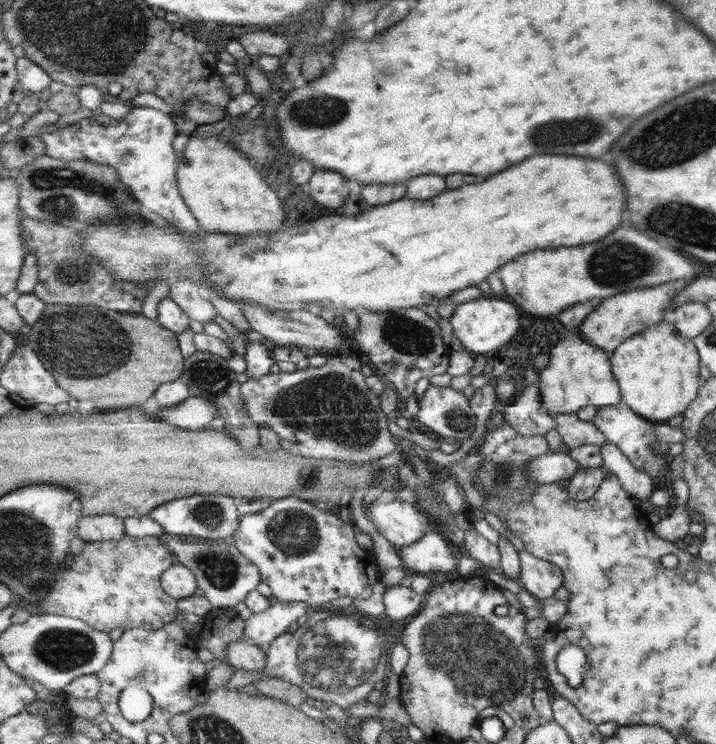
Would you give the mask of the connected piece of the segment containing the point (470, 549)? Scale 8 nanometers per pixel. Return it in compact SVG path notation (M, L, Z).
M476 528L467 530L461 535L460 544L473 559L479 561L486 567L498 571L501 567L501 551L499 545L489 541Z

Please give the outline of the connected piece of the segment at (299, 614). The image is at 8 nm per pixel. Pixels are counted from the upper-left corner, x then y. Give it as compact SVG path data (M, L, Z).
M305 601L274 603L261 613L253 613L245 622L245 636L247 642L261 645L268 651L272 641L287 632L287 628L295 622L302 623L309 612L309 604Z

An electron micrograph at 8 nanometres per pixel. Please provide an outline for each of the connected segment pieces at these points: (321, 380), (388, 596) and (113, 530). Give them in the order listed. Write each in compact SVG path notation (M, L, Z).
M338 354L328 355L328 361L320 368L306 368L305 370L295 370L294 372L279 372L277 374L270 373L257 379L248 379L241 386L241 395L243 395L243 401L245 401L245 409L249 411L251 419L255 424L259 426L269 426L272 430L275 430L281 439L289 440L291 443L297 444L297 450L299 454L303 456L313 456L313 458L331 458L331 460L339 461L353 461L355 463L367 463L367 461L376 461L378 458L383 458L391 452L397 451L397 440L394 436L391 436L389 432L388 415L383 412L381 402L375 392L367 386L368 374L363 373L363 365L359 362L359 358L353 354Z
M392 585L383 594L384 613L393 621L403 620L419 614L423 610L424 600L423 595L417 594L410 587Z
M101 514L79 518L79 538L86 542L121 540L125 535L123 518L114 514Z

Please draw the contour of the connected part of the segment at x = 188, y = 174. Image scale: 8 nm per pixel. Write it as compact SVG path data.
M190 136L177 168L179 191L199 225L209 234L271 234L283 230L289 221L281 191L265 182L264 174L253 166L225 137Z

